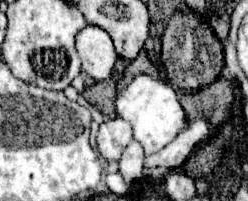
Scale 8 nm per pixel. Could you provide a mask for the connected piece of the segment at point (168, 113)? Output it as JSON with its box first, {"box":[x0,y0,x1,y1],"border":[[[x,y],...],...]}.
{"box":[115,74,189,154],"border":[[[147,74],[133,78],[133,82],[117,94],[115,106],[117,106],[117,114],[133,126],[133,136],[145,148],[145,154],[159,152],[181,130],[189,128],[185,110],[183,110],[175,90],[173,90],[173,86],[163,82],[163,80],[157,80],[153,76],[147,76]]]}

